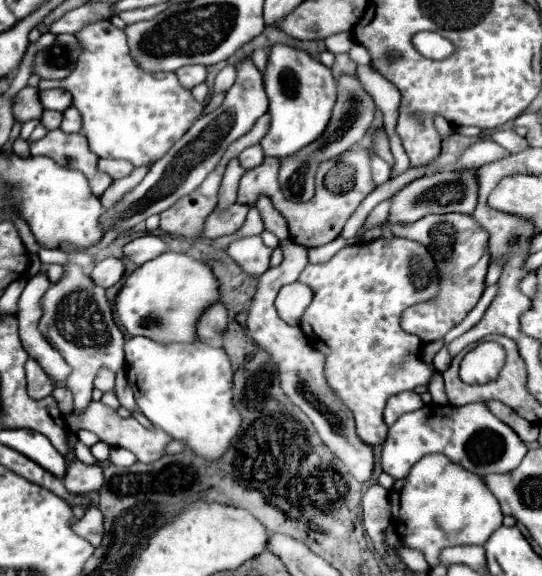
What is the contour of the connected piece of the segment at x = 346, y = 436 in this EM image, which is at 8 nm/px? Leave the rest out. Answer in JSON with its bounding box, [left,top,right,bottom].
[248,239,374,483]

